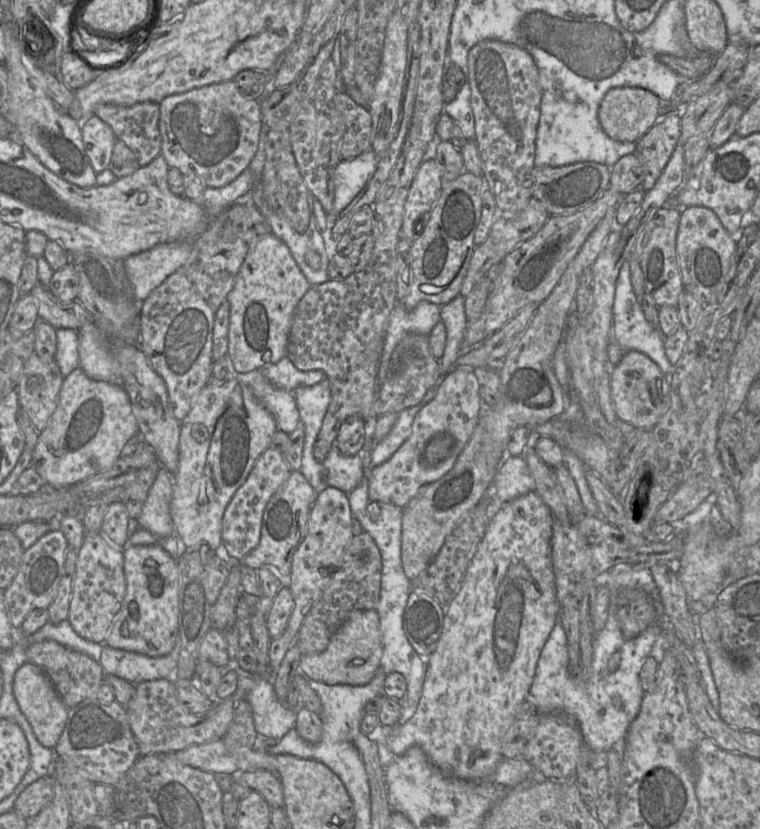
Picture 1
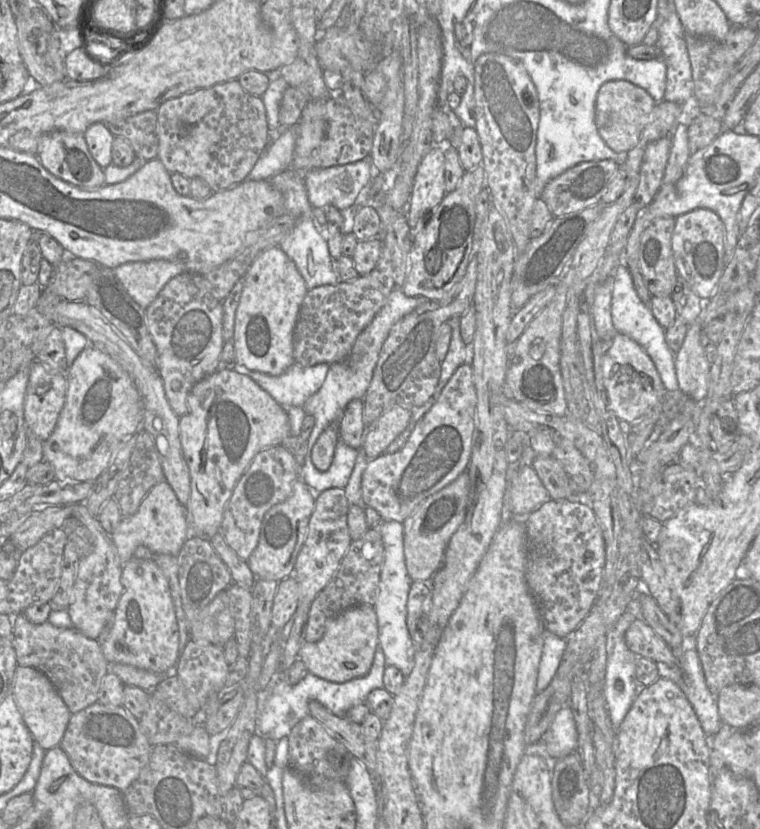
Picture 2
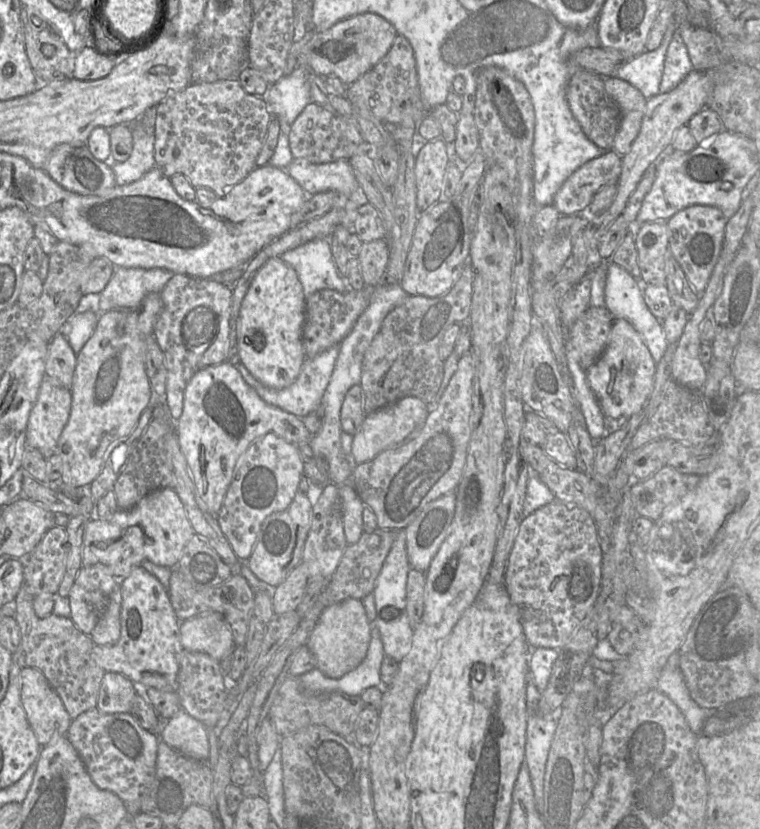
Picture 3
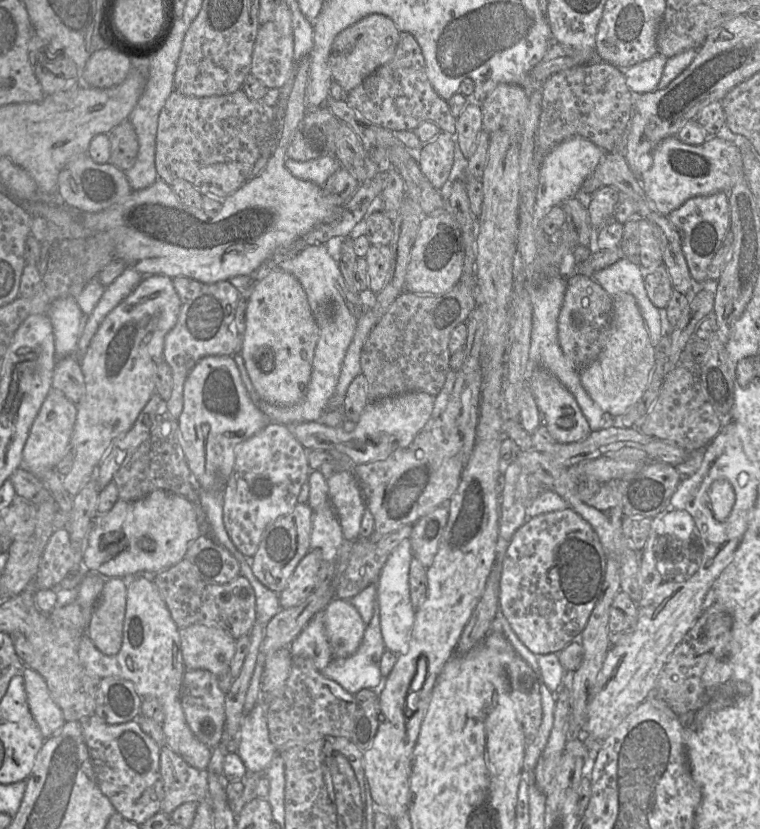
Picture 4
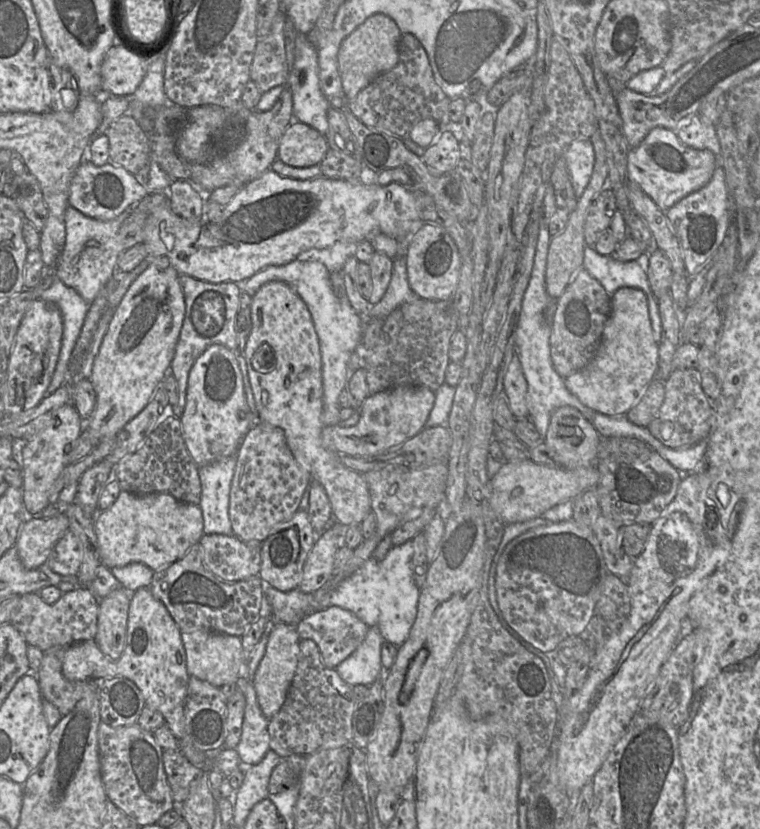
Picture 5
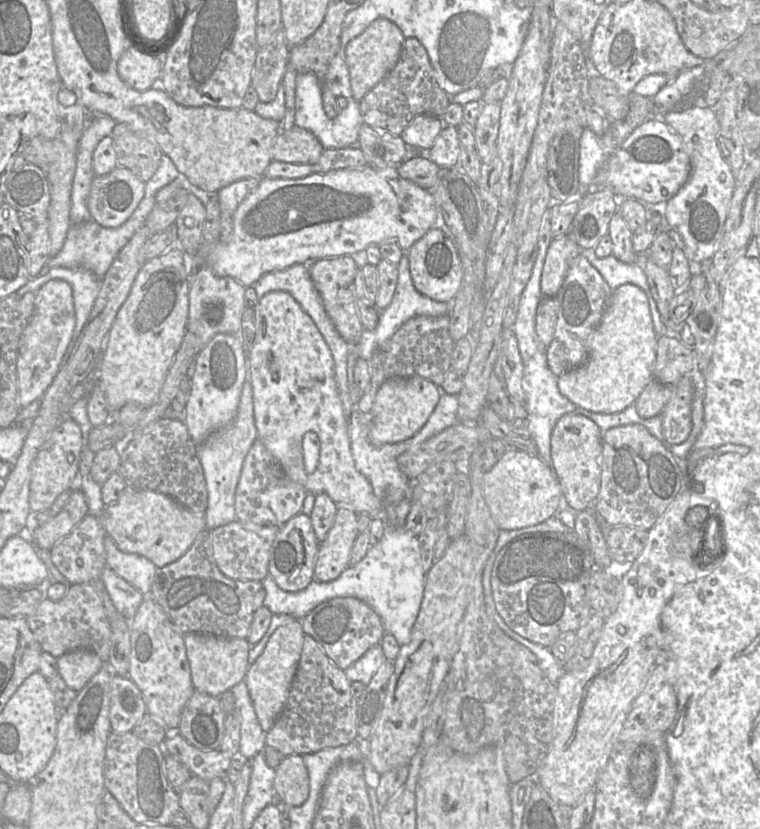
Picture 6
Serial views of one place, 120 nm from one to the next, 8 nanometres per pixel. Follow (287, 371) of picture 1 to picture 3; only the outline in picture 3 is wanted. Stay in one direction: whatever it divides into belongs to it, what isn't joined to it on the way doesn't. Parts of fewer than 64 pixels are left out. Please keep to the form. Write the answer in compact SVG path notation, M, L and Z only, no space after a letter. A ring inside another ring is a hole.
M335 345L314 357L306 358L297 379L290 386L283 389L266 387L258 381L241 362L236 365L236 368L246 383L254 388L266 403L292 413L302 419L302 417L315 412L315 410L321 406L322 397L329 384L338 354L339 345Z

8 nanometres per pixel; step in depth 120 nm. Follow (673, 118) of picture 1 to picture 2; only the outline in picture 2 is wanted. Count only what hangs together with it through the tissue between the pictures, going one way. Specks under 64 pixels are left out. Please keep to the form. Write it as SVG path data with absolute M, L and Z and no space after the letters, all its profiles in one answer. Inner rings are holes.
M671 135L647 145L640 167L639 184L633 198L633 204L638 210L648 205L662 186L671 146Z

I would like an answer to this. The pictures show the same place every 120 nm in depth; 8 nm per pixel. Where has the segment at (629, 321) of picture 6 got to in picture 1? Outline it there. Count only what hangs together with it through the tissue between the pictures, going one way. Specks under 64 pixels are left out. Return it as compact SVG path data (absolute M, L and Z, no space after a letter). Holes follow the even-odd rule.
M625 351L619 363L611 369L610 393L617 418L635 428L652 430L670 407L670 385L659 366L647 355L638 351Z

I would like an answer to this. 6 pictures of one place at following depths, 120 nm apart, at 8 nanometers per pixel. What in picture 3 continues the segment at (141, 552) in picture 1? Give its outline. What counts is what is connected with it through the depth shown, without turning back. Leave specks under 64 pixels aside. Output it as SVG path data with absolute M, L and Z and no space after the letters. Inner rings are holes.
M141 565L136 566L120 581L122 594L121 635L118 642L111 646L94 644L92 658L105 672L117 672L131 679L140 688L156 688L160 690L176 690L182 651L179 619L171 605L168 592L160 581Z

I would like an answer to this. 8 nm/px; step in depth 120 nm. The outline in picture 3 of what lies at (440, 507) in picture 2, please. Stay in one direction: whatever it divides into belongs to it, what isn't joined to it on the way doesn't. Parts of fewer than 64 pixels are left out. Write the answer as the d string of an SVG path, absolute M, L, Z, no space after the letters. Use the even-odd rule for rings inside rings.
M455 492L429 502L405 528L406 552L411 568L426 572L447 536L456 506Z

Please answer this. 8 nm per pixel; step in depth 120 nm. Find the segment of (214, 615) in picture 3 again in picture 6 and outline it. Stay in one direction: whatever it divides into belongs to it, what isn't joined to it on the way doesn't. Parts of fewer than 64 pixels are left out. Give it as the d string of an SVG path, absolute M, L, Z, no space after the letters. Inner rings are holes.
M183 634L186 655L190 665L191 681L195 690L219 697L233 686L243 681L249 668L250 645L242 638L222 638L210 634Z

